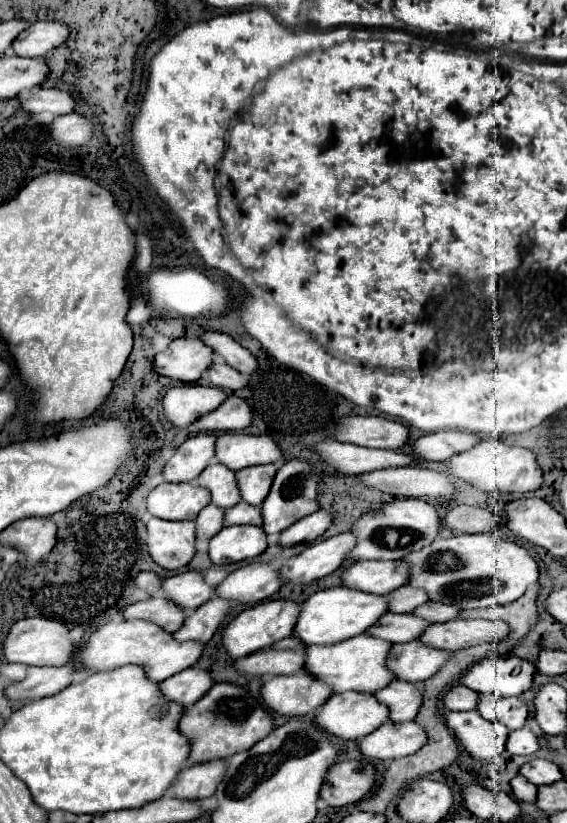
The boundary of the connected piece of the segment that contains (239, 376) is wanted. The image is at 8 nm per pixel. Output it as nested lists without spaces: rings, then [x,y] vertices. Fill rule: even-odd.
[[[215,357],[213,365],[207,371],[207,377],[211,379],[211,383],[215,387],[227,389],[227,391],[239,391],[243,387],[247,387],[247,377],[239,371],[235,371],[233,367],[229,367],[227,363],[219,363],[219,357]]]

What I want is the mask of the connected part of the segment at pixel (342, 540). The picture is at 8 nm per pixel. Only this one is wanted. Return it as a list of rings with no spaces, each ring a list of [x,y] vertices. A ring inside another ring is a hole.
[[[341,533],[309,545],[301,555],[289,559],[281,567],[281,577],[293,583],[309,583],[313,579],[331,575],[345,563],[355,541],[357,539],[353,539],[353,533]]]

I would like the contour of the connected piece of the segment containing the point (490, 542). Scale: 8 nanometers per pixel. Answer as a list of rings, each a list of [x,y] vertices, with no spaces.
[[[463,533],[449,539],[437,539],[429,547],[409,553],[405,559],[411,563],[409,585],[427,591],[431,601],[457,605],[459,609],[511,603],[539,581],[539,563],[531,557],[531,553],[525,547],[513,541],[503,541],[493,533]]]

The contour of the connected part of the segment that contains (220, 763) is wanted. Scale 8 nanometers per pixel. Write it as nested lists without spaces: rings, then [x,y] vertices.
[[[213,759],[213,763],[197,763],[185,767],[175,785],[171,787],[173,797],[181,799],[205,799],[217,789],[217,783],[225,777],[225,759]]]

